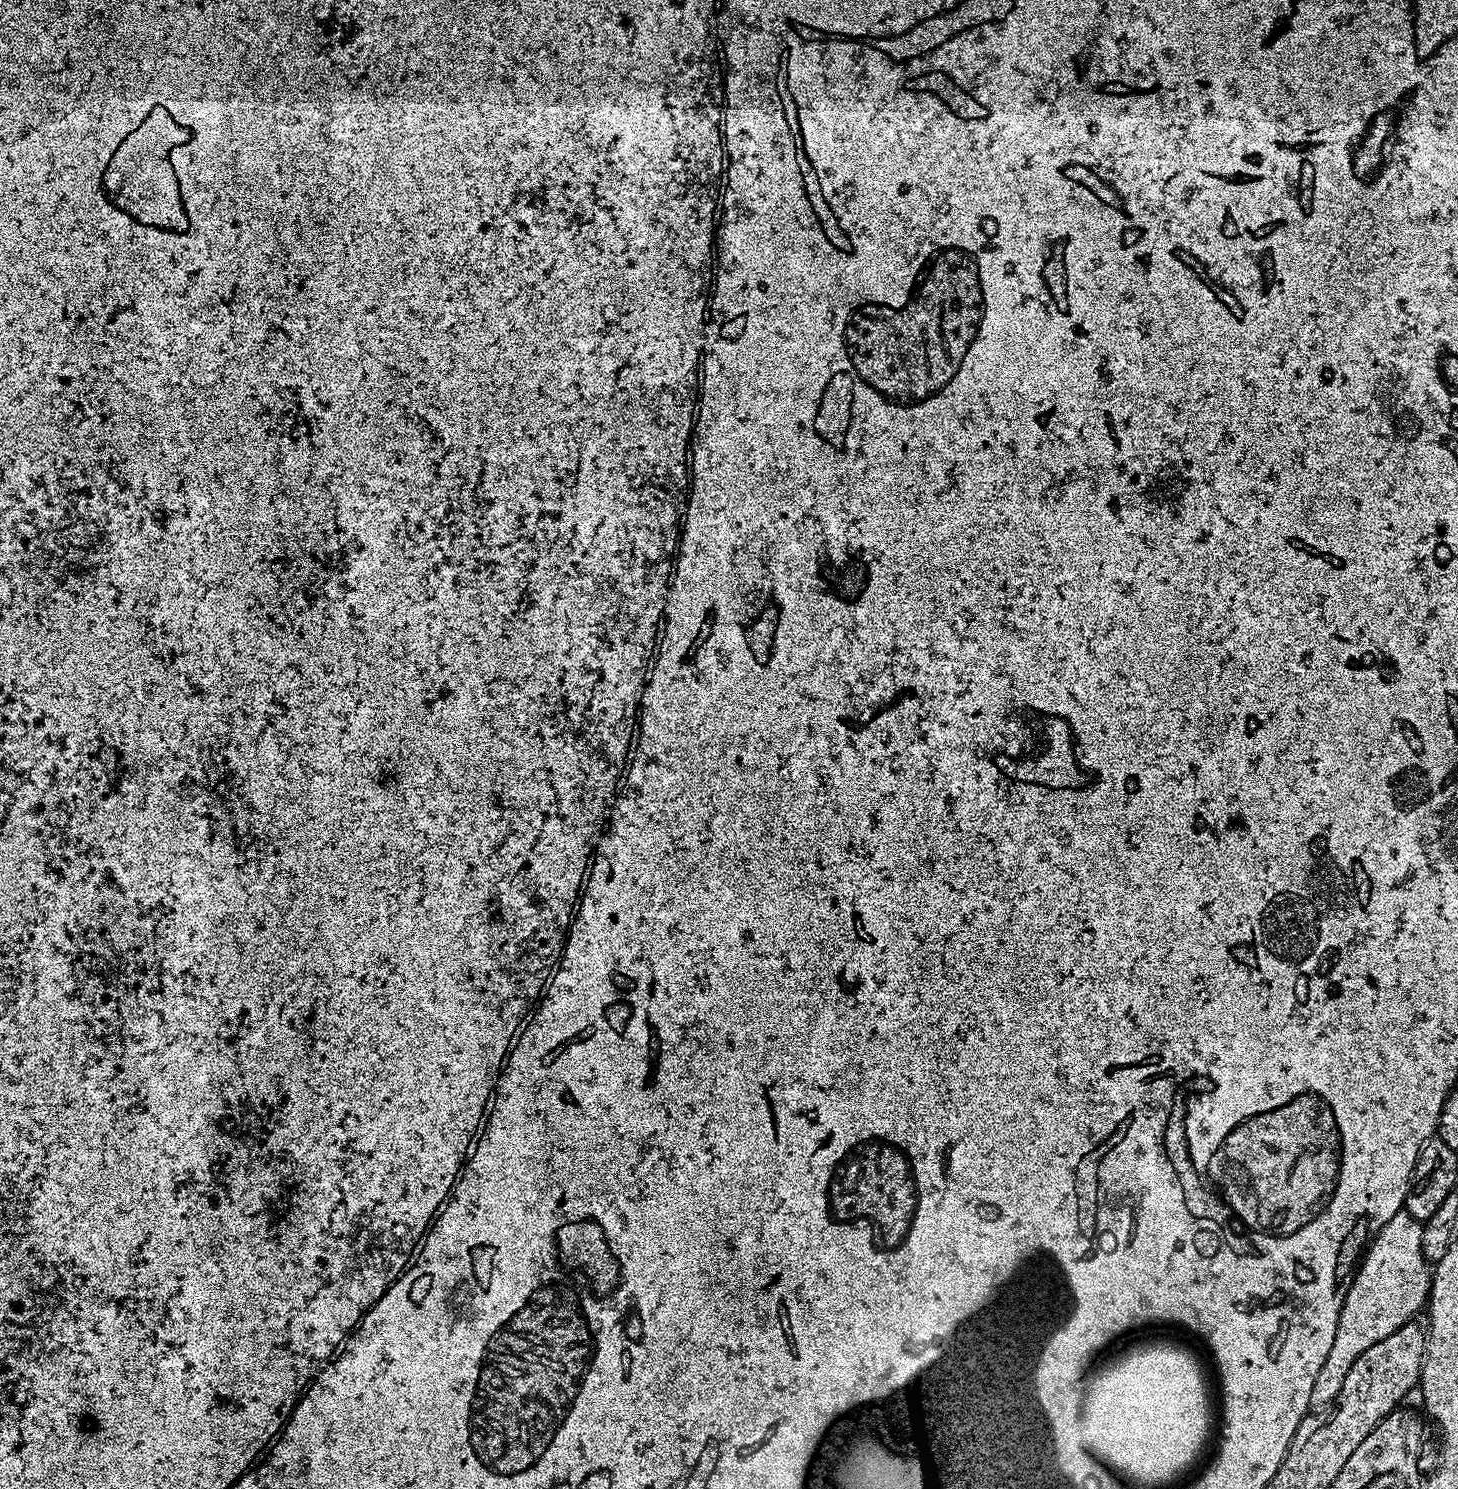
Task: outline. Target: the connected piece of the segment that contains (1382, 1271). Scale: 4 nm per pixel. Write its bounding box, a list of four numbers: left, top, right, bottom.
[1309,1210,1432,1409]

